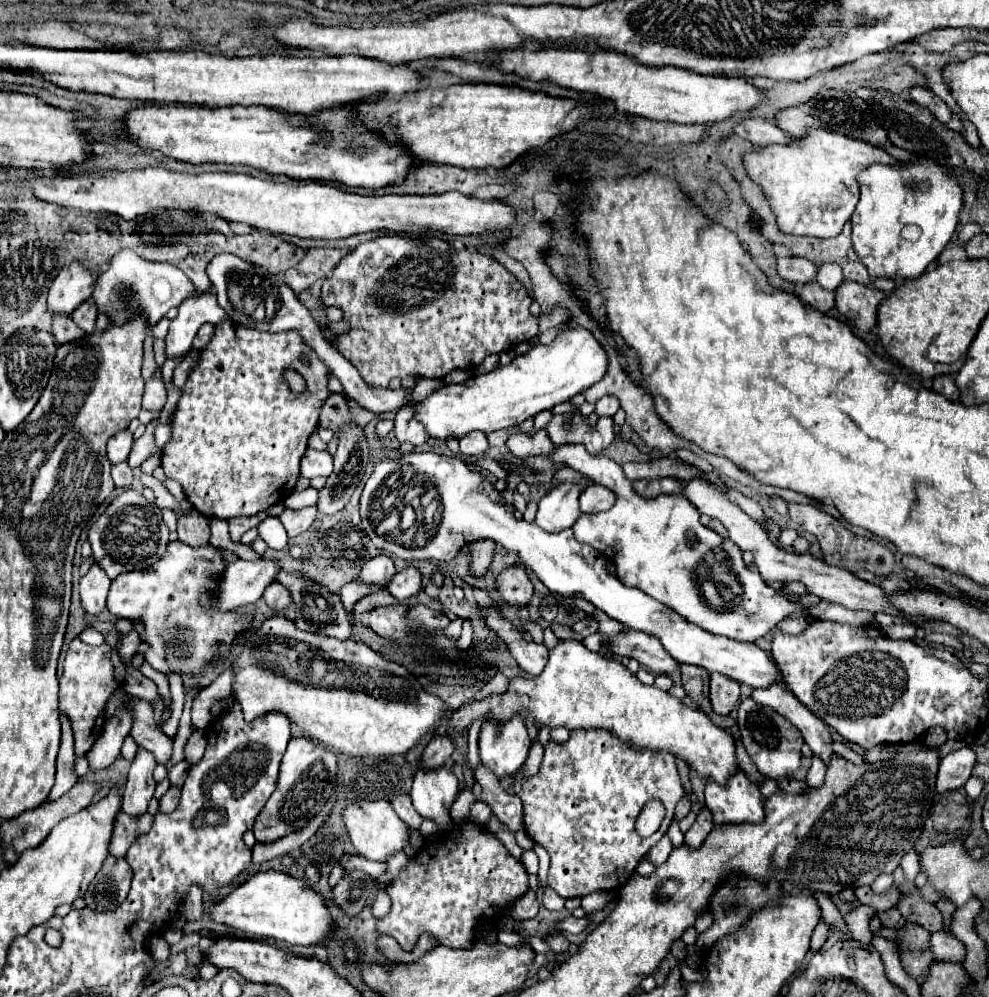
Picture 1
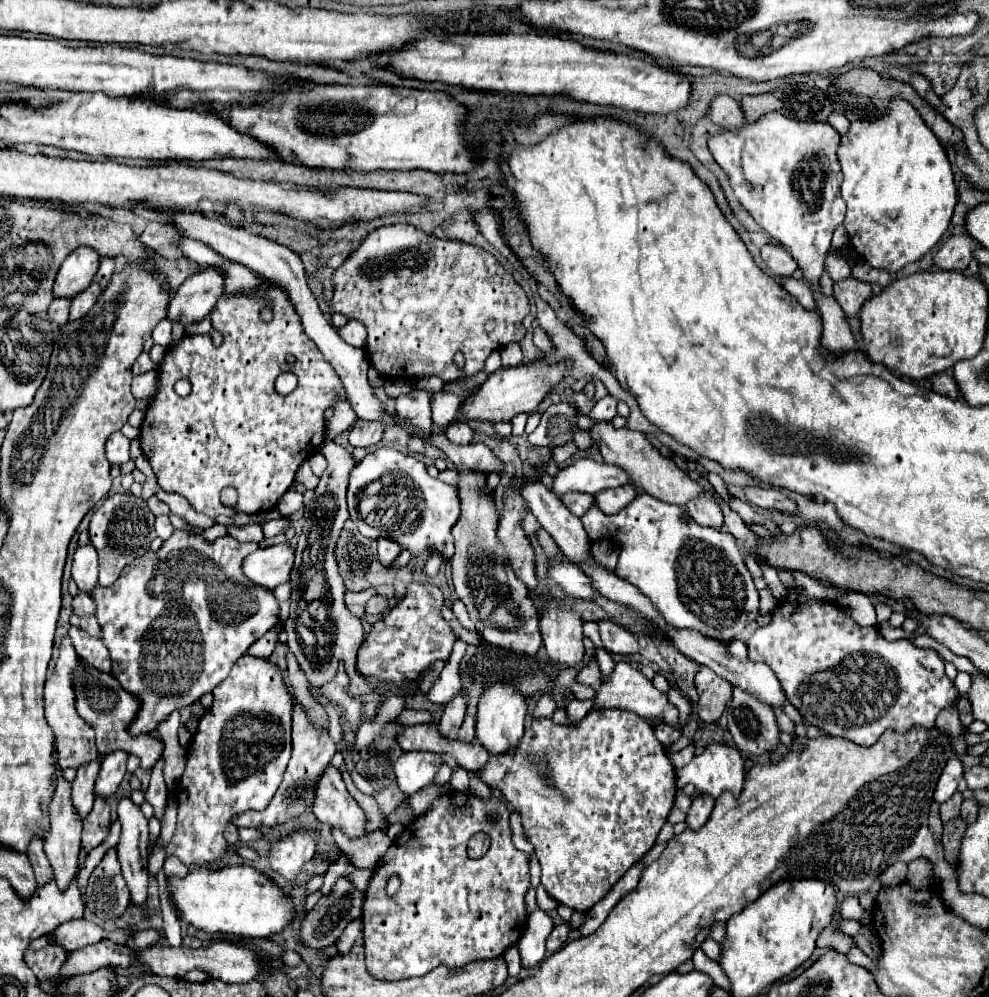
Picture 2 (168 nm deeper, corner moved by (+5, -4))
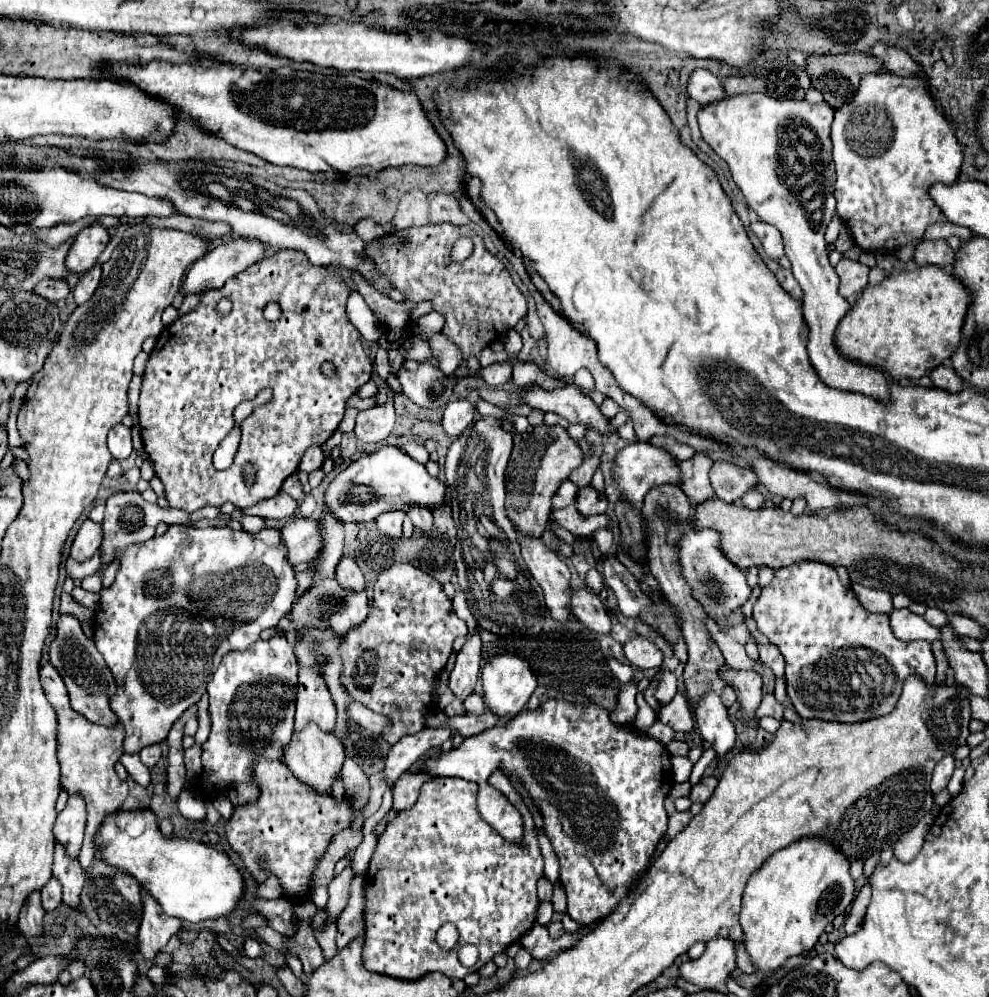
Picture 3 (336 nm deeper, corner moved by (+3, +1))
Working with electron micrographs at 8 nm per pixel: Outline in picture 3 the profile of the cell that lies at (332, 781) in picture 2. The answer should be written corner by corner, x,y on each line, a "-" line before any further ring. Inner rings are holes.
307,725
307,729
293,733
291,745
283,755
283,761
293,771
293,775
317,791
327,791
327,789
331,791
333,779
341,771
343,759
345,759
345,753
343,753
341,741
333,733
323,733
317,725

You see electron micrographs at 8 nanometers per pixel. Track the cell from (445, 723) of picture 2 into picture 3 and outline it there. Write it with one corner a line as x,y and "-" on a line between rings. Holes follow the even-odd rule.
475,633
467,639
463,649
457,653
457,663
449,679
449,689
457,699
465,699
473,693
481,661
481,637

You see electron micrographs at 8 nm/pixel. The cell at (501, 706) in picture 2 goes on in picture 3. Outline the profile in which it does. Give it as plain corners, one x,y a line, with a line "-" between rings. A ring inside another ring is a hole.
501,653
501,655
495,655
481,671
481,679
483,679
483,697
485,697
485,703
487,707
499,717
499,719
509,719
509,717
515,717
529,701
531,693
535,691
537,687
537,679
529,667
529,663
525,659
521,659
519,655
515,653

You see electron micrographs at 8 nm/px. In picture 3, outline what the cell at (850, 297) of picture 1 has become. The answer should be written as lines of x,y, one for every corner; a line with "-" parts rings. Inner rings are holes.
841,259
835,265
835,271
839,275
839,293
849,299
853,295
859,295
865,285
867,285
867,275
869,275
869,267
859,263
859,261
851,261
851,259

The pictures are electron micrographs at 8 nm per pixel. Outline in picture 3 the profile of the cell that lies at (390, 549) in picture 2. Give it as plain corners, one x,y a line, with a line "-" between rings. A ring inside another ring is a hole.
381,513
375,523
379,527
379,531
387,537
401,537
401,525
403,525
403,517
405,513

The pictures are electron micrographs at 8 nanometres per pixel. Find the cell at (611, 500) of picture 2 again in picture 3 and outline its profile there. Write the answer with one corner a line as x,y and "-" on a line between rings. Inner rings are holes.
585,487
585,489
579,489
575,507
581,517
599,515
599,513
605,513
605,509
607,509
607,497
599,495
593,487

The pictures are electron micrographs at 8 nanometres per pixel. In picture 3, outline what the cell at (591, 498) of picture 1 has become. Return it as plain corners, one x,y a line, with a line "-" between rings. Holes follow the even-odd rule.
563,481
559,485
559,489
555,491
555,497
553,497
553,507
567,507
567,505
573,505
575,503
575,497
577,497
577,491
579,487
573,483
573,481

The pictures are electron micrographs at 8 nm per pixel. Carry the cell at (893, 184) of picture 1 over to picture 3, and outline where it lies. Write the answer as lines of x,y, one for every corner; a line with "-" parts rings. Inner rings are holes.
869,73
863,77
859,93
855,93
851,101
845,101
835,111
835,121
831,125
831,143
837,173
837,215
847,223
855,243
865,251
897,251
907,241
921,237
925,229
941,215
929,197
929,187
937,181
947,185
957,181
963,163
963,151
955,137
955,129
925,87
923,77
897,77
891,73
-
857,151
883,151
883,155
863,157

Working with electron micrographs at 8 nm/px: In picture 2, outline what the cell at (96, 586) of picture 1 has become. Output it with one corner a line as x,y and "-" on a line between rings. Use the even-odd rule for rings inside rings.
91,544
77,548
73,556
73,580
77,582
79,590
83,594
91,594
97,586
97,574
99,574
99,562
97,552

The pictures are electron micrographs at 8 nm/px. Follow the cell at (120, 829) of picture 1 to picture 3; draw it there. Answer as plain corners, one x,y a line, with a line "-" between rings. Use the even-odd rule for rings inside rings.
45,663
41,667
41,683
45,689
45,695
49,697
49,703
53,705
57,713
57,761
61,765
61,789
67,791
67,795
81,795
87,805
87,829
85,829
85,841
79,853
79,863
83,869
89,869
95,859
93,849
93,837
107,813
113,813
121,809
125,801
127,783
117,777
115,763
123,755
123,737
125,729
121,721
107,729
99,727
91,721
87,721
83,715
71,709
67,689
63,685
63,679
59,677
57,669
51,663

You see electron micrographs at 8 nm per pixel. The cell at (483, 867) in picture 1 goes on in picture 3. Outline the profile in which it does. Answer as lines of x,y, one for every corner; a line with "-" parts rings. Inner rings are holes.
495,771
489,777
489,785
499,789
521,811
525,821
523,847
497,835
497,831
477,811
477,783
457,777
431,777
423,783
417,803
389,821
385,833
377,841
377,849
365,875
363,965
367,971
403,981
417,981
419,977
435,971
463,979
465,975
479,971
487,961
497,953
503,953
513,941
521,939
533,927
539,909
537,881
543,877
543,857
533,815
505,773
-
443,923
453,923
459,931
459,941
451,951
443,951
435,943
435,935
-
467,943
481,951
479,961
471,969
463,967
457,959
457,949

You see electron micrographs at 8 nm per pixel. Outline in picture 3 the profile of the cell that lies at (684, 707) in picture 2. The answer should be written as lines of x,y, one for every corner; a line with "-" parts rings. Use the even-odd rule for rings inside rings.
677,693
669,705
661,705
657,719
663,721
665,725
669,725
673,731
685,731
685,733
693,731
691,709
689,709
687,697
683,693

